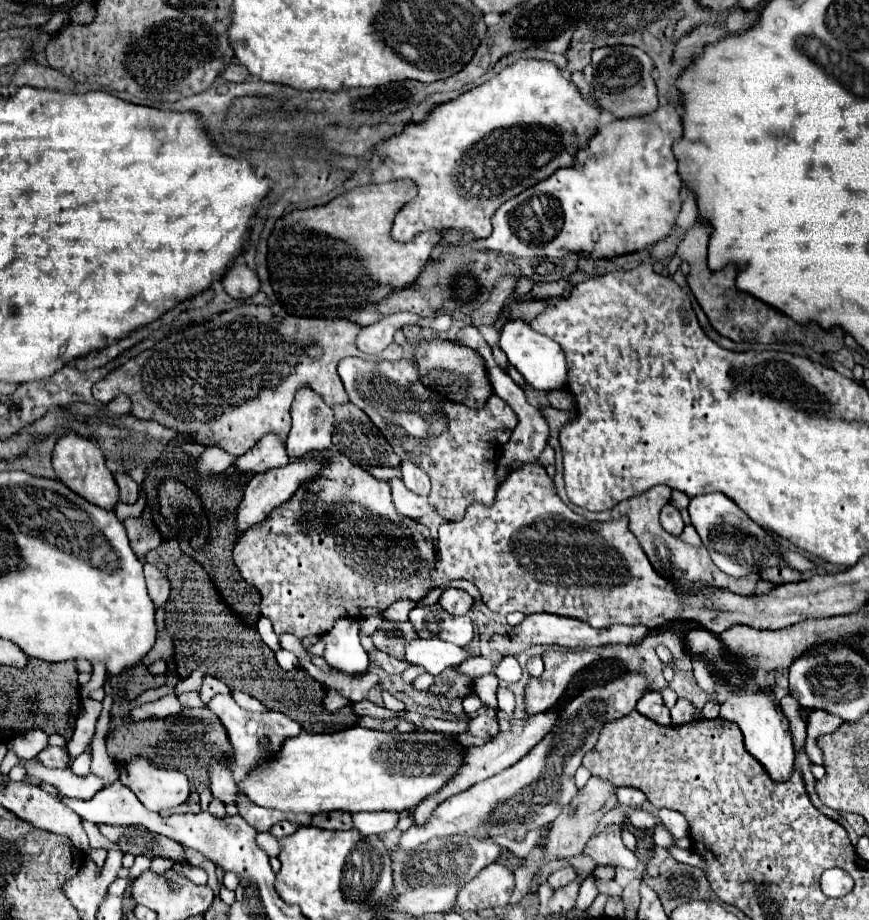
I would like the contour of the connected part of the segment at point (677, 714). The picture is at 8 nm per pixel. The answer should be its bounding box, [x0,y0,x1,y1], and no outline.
[670,698,696,724]

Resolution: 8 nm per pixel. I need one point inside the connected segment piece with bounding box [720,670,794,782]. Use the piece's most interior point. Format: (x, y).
(766, 730)

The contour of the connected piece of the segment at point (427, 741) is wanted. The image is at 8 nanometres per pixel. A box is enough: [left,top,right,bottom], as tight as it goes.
[242,726,462,814]

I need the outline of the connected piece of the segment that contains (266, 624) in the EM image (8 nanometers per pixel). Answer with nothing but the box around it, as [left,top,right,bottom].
[258,618,280,652]

